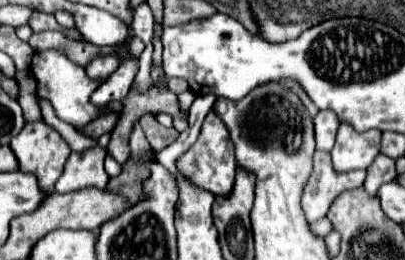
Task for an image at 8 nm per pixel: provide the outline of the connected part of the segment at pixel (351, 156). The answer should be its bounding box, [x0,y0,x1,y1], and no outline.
[331,123,381,171]

